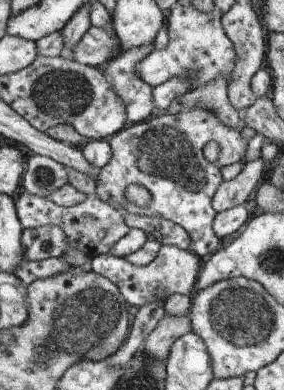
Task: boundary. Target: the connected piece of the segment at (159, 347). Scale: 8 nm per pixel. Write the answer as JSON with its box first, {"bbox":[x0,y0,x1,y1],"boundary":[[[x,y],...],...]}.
{"bbox":[143,313,191,362],"boundary":[[[165,313],[162,320],[158,322],[158,326],[154,328],[143,344],[144,352],[156,360],[165,362],[171,353],[171,348],[175,345],[175,341],[191,330],[191,317],[188,313],[182,316],[168,316]]]}

